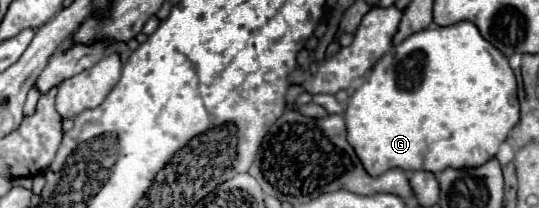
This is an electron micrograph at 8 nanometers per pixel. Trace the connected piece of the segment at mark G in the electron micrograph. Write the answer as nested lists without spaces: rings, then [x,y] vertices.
[[[471,21],[449,27],[423,29],[413,33],[389,53],[385,53],[359,89],[351,95],[345,109],[347,141],[353,145],[359,161],[371,177],[389,169],[431,171],[439,173],[447,167],[481,167],[493,159],[499,145],[519,121],[519,99],[515,73],[505,55],[485,41]]]

